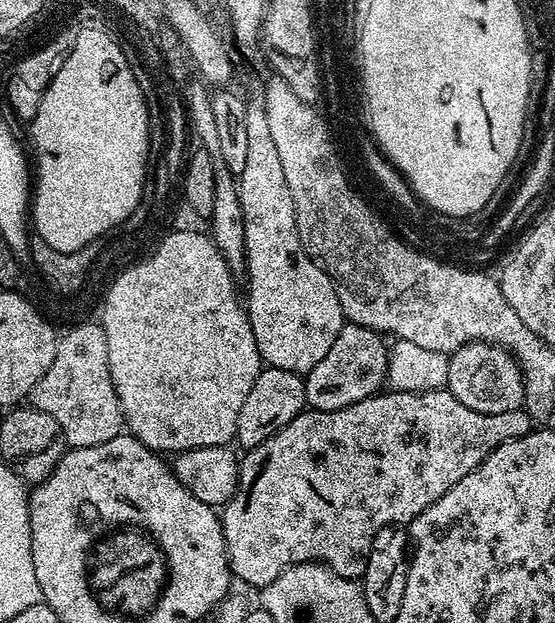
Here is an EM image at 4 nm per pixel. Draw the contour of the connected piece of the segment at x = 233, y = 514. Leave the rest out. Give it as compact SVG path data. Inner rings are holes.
M435 388L429 392L381 390L375 396L366 398L362 402L354 402L342 410L299 412L294 422L282 426L282 430L278 430L278 434L274 434L271 440L247 449L243 453L244 456L239 457L240 481L236 486L235 494L228 499L227 504L223 505L220 516L231 575L235 579L237 576L242 583L253 584L254 589L261 590L268 583L274 582L280 572L292 564L315 561L318 564L327 564L342 578L359 581L366 570L366 561L368 561L368 553L372 550L372 541L380 535L383 528L411 524L413 518L425 512L438 498L442 498L442 494L446 494L450 486L462 482L462 478L466 478L466 474L473 472L495 448L502 446L502 442L522 438L528 432L533 431L533 428L533 422L523 407L506 410L502 414L482 414L462 406L462 402L458 402L458 398L454 398L454 394L444 388Z

